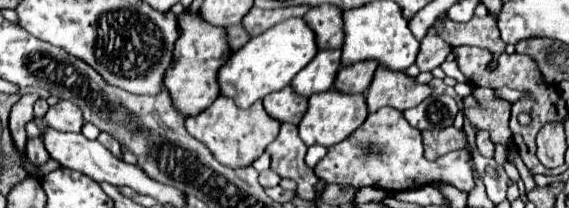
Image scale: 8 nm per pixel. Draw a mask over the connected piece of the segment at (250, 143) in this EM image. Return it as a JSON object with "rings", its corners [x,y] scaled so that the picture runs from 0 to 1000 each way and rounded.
{"rings":[[[385,462],[364,529],[357,529],[350,558],[329,567],[325,615],[336,654],[343,654],[350,683],[357,683],[371,740],[399,808],[434,808],[452,769],[466,712],[487,663],[490,644],[490,587],[473,567],[462,529],[462,500],[445,500],[434,519],[434,538],[420,538],[406,481]]]}

